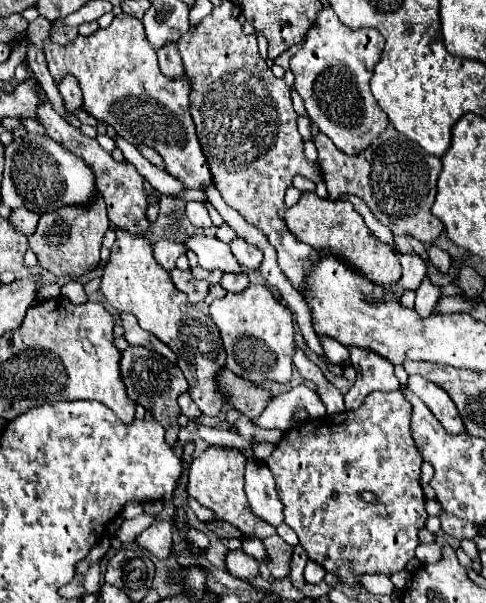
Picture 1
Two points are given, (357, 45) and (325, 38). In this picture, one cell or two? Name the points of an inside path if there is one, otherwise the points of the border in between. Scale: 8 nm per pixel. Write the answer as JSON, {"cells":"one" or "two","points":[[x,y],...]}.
{"cells":"one","points":[[341,37]]}

